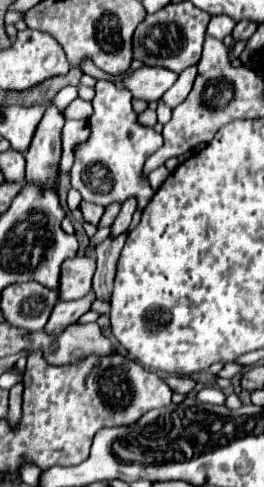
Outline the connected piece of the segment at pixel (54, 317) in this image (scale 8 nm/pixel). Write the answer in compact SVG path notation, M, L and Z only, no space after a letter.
M89 291L85 297L77 299L77 301L57 301L49 321L47 321L47 327L45 331L51 331L51 335L63 331L63 327L71 325L73 321L77 321L85 311L91 309L91 303L95 301L95 293Z

